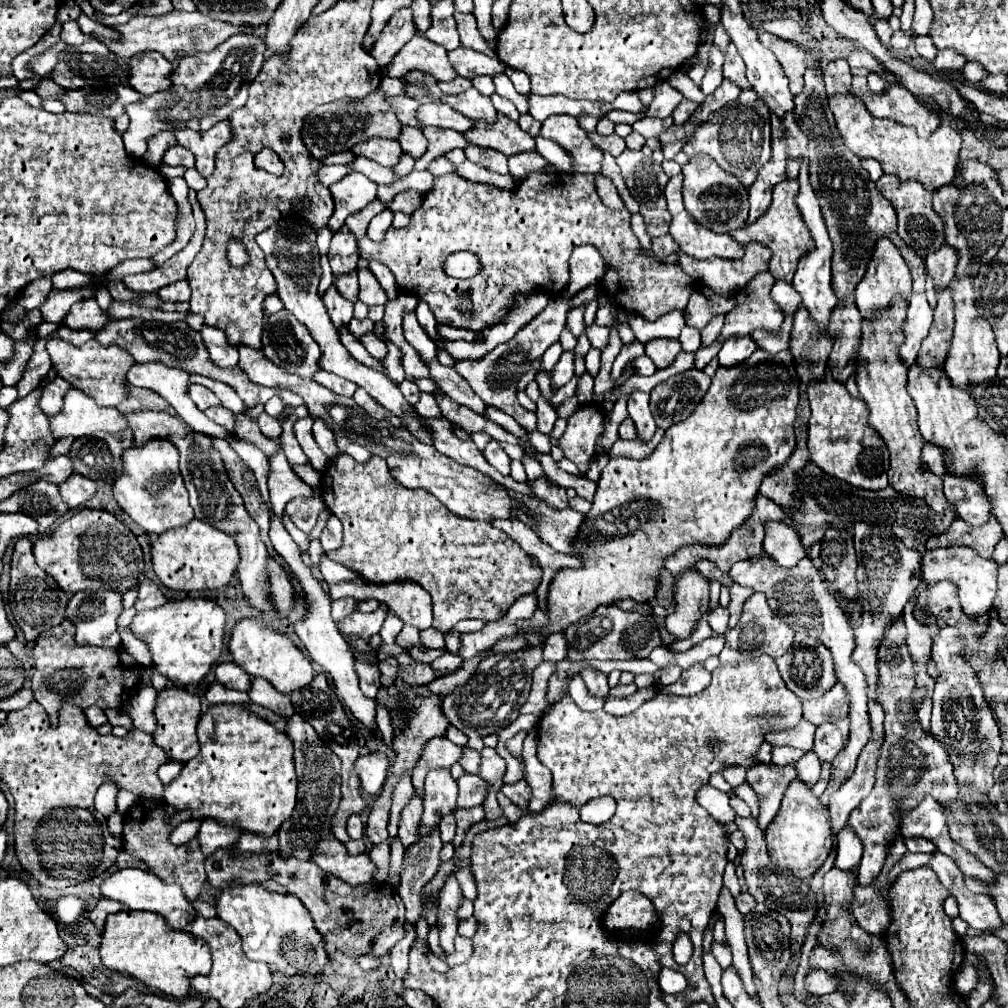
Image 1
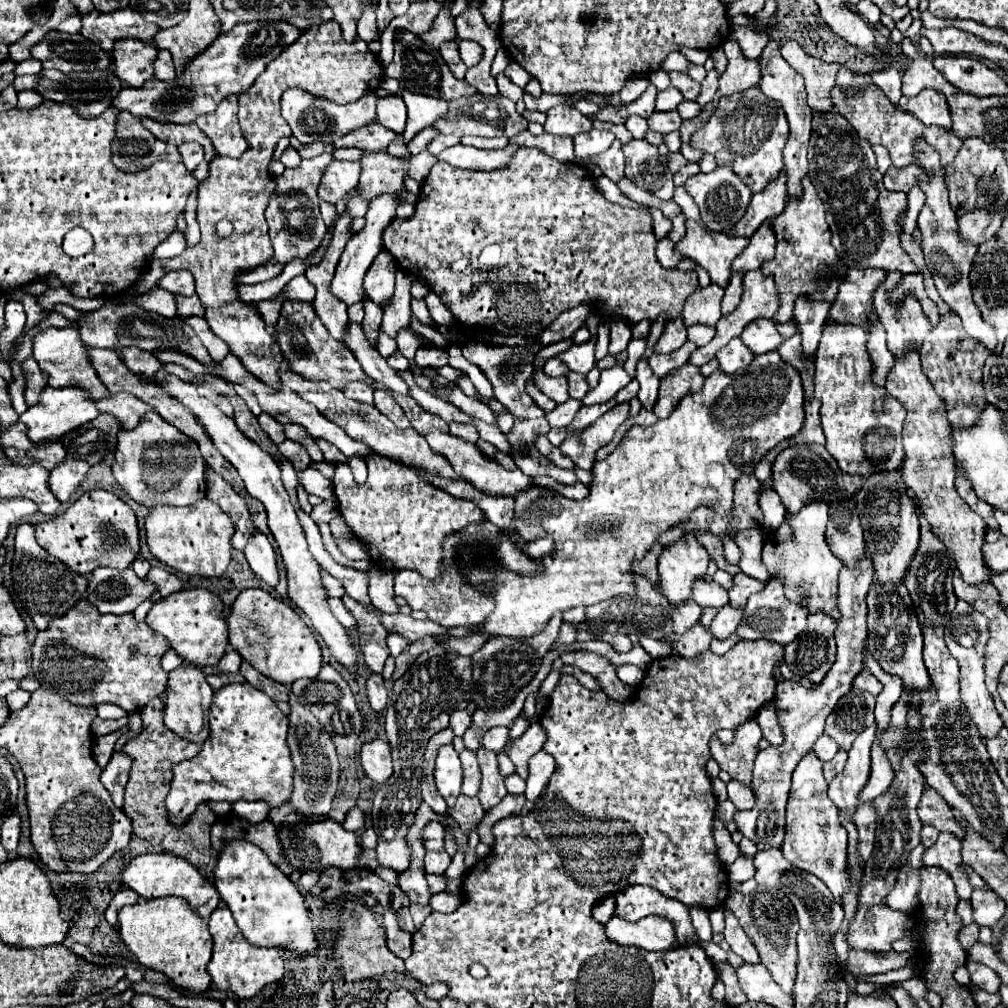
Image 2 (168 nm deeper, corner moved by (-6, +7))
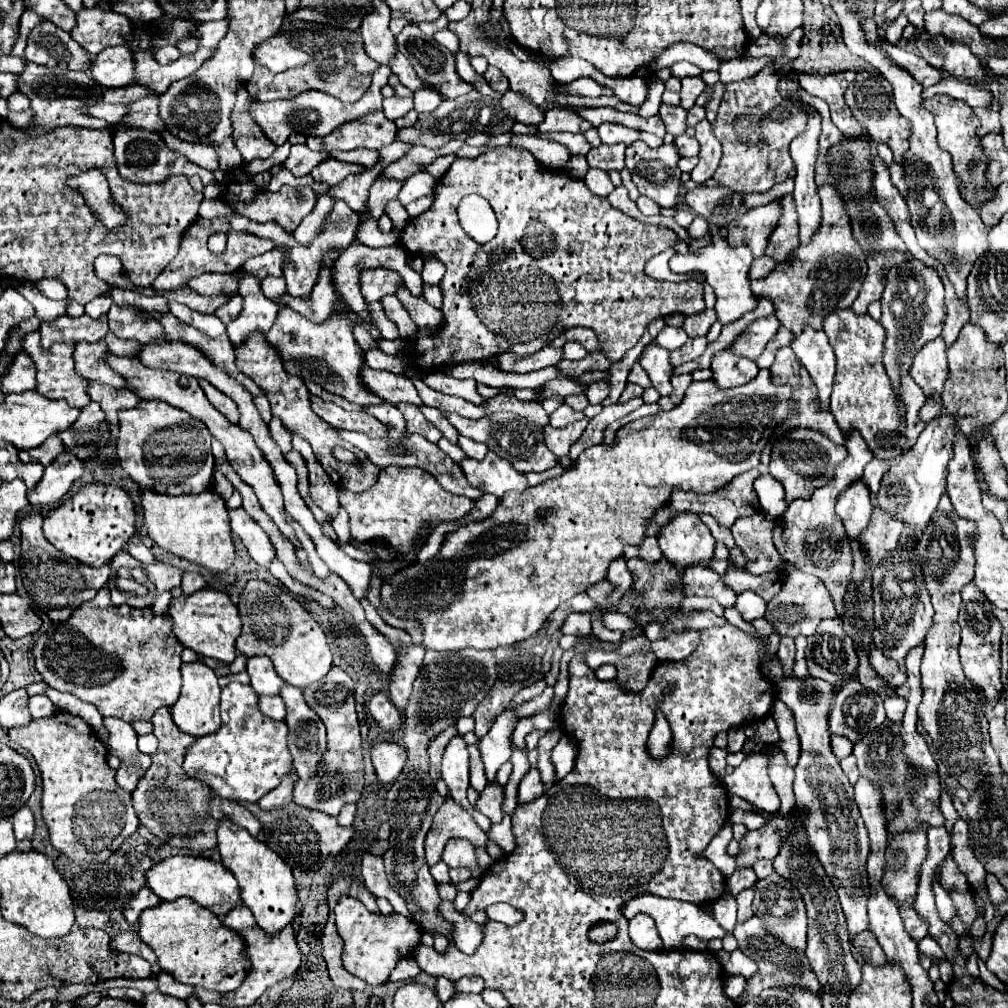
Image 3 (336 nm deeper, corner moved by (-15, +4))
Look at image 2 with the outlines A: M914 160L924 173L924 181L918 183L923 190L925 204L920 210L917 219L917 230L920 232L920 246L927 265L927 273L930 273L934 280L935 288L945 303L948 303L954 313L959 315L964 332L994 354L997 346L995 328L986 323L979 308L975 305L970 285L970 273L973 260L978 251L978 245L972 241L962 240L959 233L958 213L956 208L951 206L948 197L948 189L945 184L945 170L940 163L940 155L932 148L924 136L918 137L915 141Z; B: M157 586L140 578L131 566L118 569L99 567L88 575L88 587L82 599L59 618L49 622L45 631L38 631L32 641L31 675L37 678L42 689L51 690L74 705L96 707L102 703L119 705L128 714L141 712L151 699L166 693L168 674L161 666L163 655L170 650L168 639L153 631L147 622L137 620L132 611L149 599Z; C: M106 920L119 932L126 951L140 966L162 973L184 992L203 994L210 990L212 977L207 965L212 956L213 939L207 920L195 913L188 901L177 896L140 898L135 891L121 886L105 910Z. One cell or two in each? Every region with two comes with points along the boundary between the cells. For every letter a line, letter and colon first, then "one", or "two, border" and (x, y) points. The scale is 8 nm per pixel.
A: one
B: two, border (83, 597), (100, 612), (112, 614), (131, 613)
C: two, border (140, 898), (137, 902), (125, 905), (118, 911), (117, 928)

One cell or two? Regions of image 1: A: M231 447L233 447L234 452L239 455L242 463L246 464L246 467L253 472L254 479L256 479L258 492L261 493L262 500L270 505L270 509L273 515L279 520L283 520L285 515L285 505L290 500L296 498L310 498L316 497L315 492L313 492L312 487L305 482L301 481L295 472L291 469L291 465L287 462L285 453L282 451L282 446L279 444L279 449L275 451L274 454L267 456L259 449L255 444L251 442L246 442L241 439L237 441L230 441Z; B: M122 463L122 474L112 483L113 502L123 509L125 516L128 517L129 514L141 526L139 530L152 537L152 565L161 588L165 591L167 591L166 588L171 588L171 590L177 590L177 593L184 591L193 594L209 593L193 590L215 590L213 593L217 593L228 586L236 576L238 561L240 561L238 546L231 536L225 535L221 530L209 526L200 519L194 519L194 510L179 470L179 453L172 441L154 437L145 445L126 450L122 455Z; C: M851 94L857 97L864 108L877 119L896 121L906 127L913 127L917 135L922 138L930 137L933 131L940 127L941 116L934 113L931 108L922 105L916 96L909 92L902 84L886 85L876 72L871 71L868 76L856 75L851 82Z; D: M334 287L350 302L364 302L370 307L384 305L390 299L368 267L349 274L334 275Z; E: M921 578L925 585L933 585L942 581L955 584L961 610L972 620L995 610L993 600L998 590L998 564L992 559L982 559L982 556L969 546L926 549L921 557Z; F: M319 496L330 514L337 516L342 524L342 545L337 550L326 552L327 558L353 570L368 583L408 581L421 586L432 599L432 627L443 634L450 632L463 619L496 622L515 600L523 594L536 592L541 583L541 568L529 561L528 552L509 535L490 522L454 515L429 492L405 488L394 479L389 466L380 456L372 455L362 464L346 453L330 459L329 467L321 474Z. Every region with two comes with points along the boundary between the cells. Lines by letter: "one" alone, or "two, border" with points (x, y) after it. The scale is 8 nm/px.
A: two, border (268, 459), (266, 483), (269, 503)
B: two, border (194, 519), (173, 528), (152, 538)
C: two, border (866, 77), (866, 85), (876, 93), (887, 86)
D: two, border (356, 271), (359, 285), (357, 296), (359, 300)
E: one
F: one

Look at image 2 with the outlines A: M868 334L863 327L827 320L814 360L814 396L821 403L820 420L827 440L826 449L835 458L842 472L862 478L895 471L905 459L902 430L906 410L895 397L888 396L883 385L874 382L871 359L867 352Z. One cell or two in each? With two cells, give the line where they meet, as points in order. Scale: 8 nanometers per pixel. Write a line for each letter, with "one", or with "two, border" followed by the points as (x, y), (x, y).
A: one

